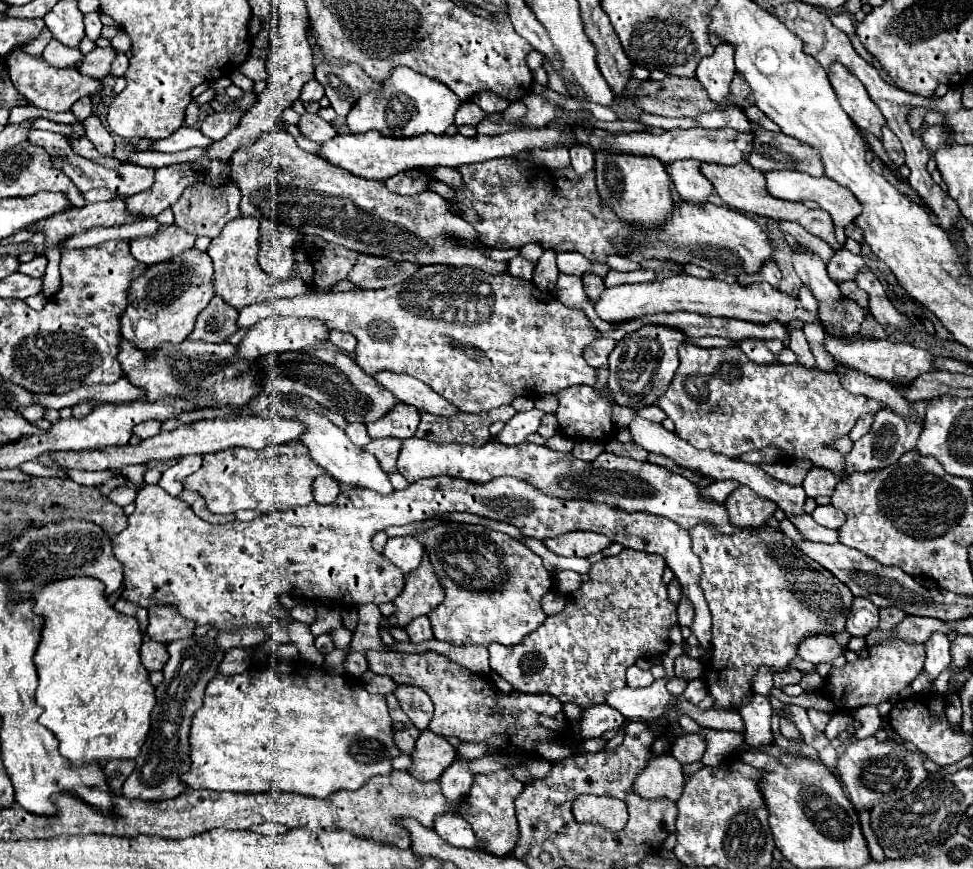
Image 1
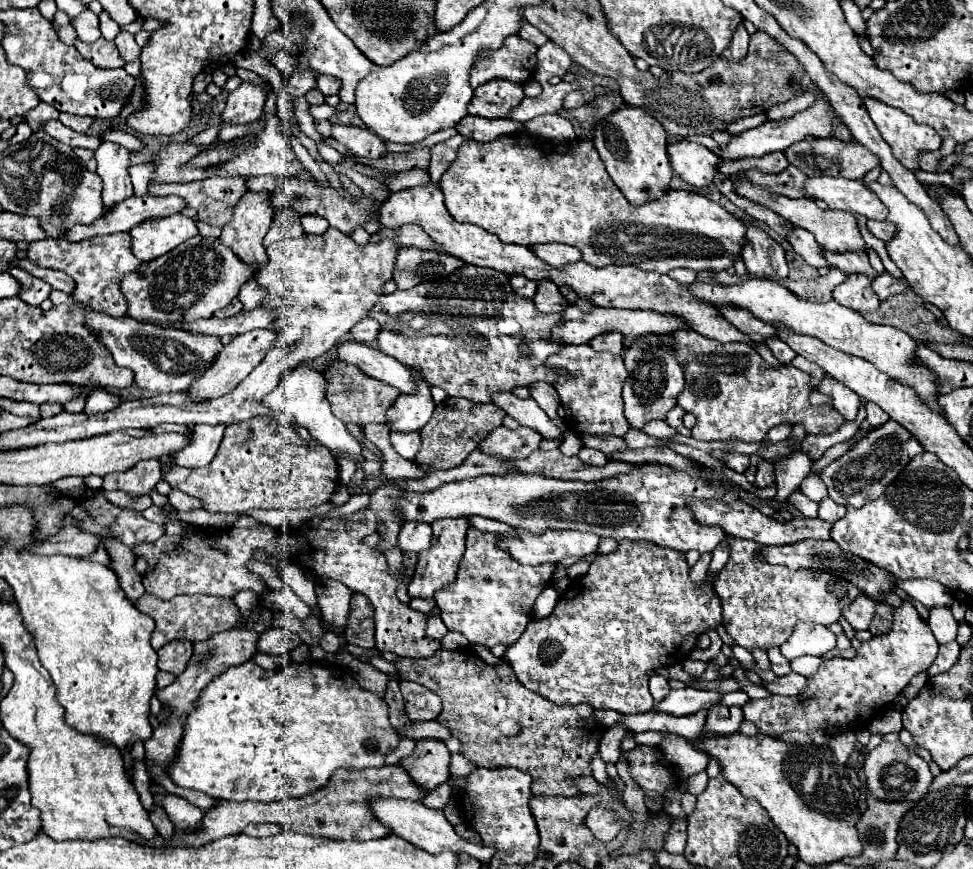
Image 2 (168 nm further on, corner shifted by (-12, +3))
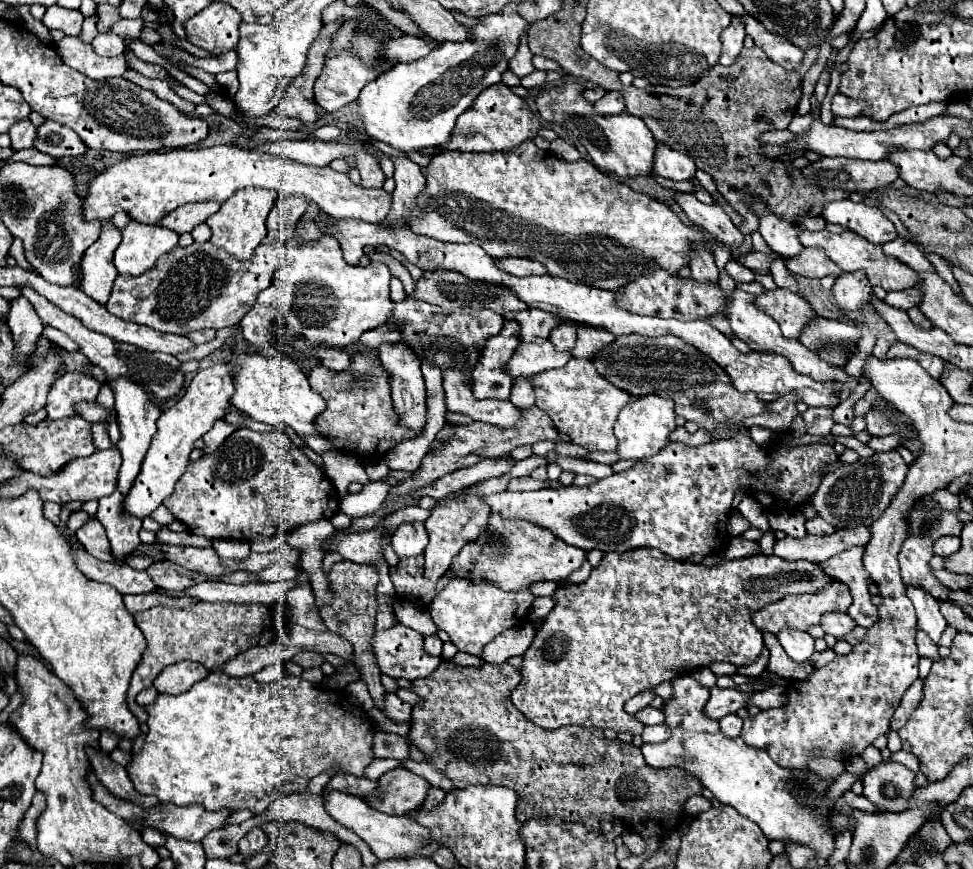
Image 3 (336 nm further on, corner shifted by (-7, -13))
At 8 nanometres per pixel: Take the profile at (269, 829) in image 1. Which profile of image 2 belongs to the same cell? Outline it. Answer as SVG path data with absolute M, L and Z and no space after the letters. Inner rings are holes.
M251 824L243 830L243 834L249 834L253 838L263 838L263 836L271 836L271 834L277 834L281 832L283 828L279 824Z

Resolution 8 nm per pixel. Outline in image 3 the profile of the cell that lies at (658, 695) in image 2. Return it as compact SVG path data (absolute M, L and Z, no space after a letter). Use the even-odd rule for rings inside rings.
M646 706L644 710L638 712L638 720L642 720L644 724L652 726L652 724L662 724L664 722L664 712L660 708L654 708L654 706Z

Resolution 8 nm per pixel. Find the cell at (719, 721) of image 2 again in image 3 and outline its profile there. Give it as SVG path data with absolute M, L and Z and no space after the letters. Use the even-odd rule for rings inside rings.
M730 714L730 716L724 716L720 720L720 732L726 736L726 738L738 738L742 730L742 718L738 718L736 714Z

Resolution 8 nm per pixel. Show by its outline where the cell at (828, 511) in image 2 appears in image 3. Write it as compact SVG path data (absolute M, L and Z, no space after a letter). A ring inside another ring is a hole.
M816 516L816 518L812 518L812 520L806 522L806 532L808 532L808 534L824 536L824 534L830 534L830 532L834 532L834 530L836 530L836 528L834 528L832 524L828 524L822 516Z

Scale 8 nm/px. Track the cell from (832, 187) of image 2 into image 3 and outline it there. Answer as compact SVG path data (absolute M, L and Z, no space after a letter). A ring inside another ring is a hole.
M848 198L824 204L822 218L832 224L842 224L848 230L864 236L872 244L884 244L896 238L894 224L874 206L852 202Z

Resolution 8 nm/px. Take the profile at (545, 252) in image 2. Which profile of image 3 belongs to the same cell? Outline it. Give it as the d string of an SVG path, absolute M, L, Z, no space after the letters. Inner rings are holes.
M502 258L498 260L506 272L514 272L514 276L534 276L534 274L546 274L546 266L538 260L528 258Z

